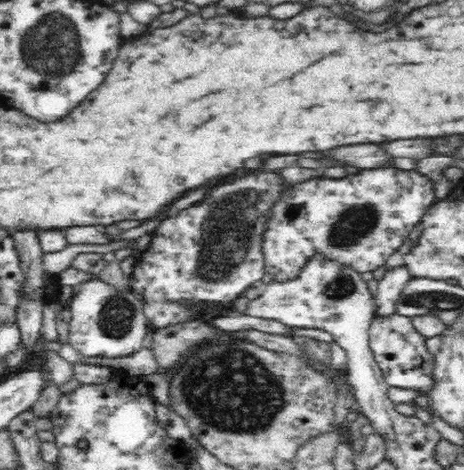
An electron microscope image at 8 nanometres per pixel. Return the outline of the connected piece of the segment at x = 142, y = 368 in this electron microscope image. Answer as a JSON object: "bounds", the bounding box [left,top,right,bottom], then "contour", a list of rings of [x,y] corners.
{"bounds":[80,347,160,377],"contour":[[[142,347],[138,352],[121,356],[120,358],[91,356],[84,357],[80,363],[91,364],[96,366],[106,366],[112,368],[115,372],[128,373],[132,377],[148,376],[160,370],[158,359],[154,355],[154,351],[148,347]]]}

